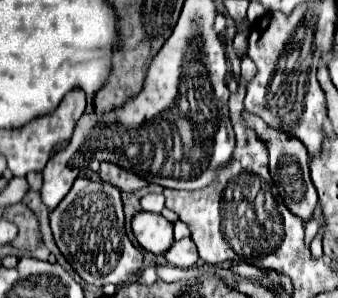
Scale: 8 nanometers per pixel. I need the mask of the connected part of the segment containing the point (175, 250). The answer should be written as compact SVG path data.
M182 238L182 240L176 240L168 250L166 250L166 260L168 264L172 266L178 266L178 268L190 268L198 262L198 252L194 250L194 242L190 238Z

